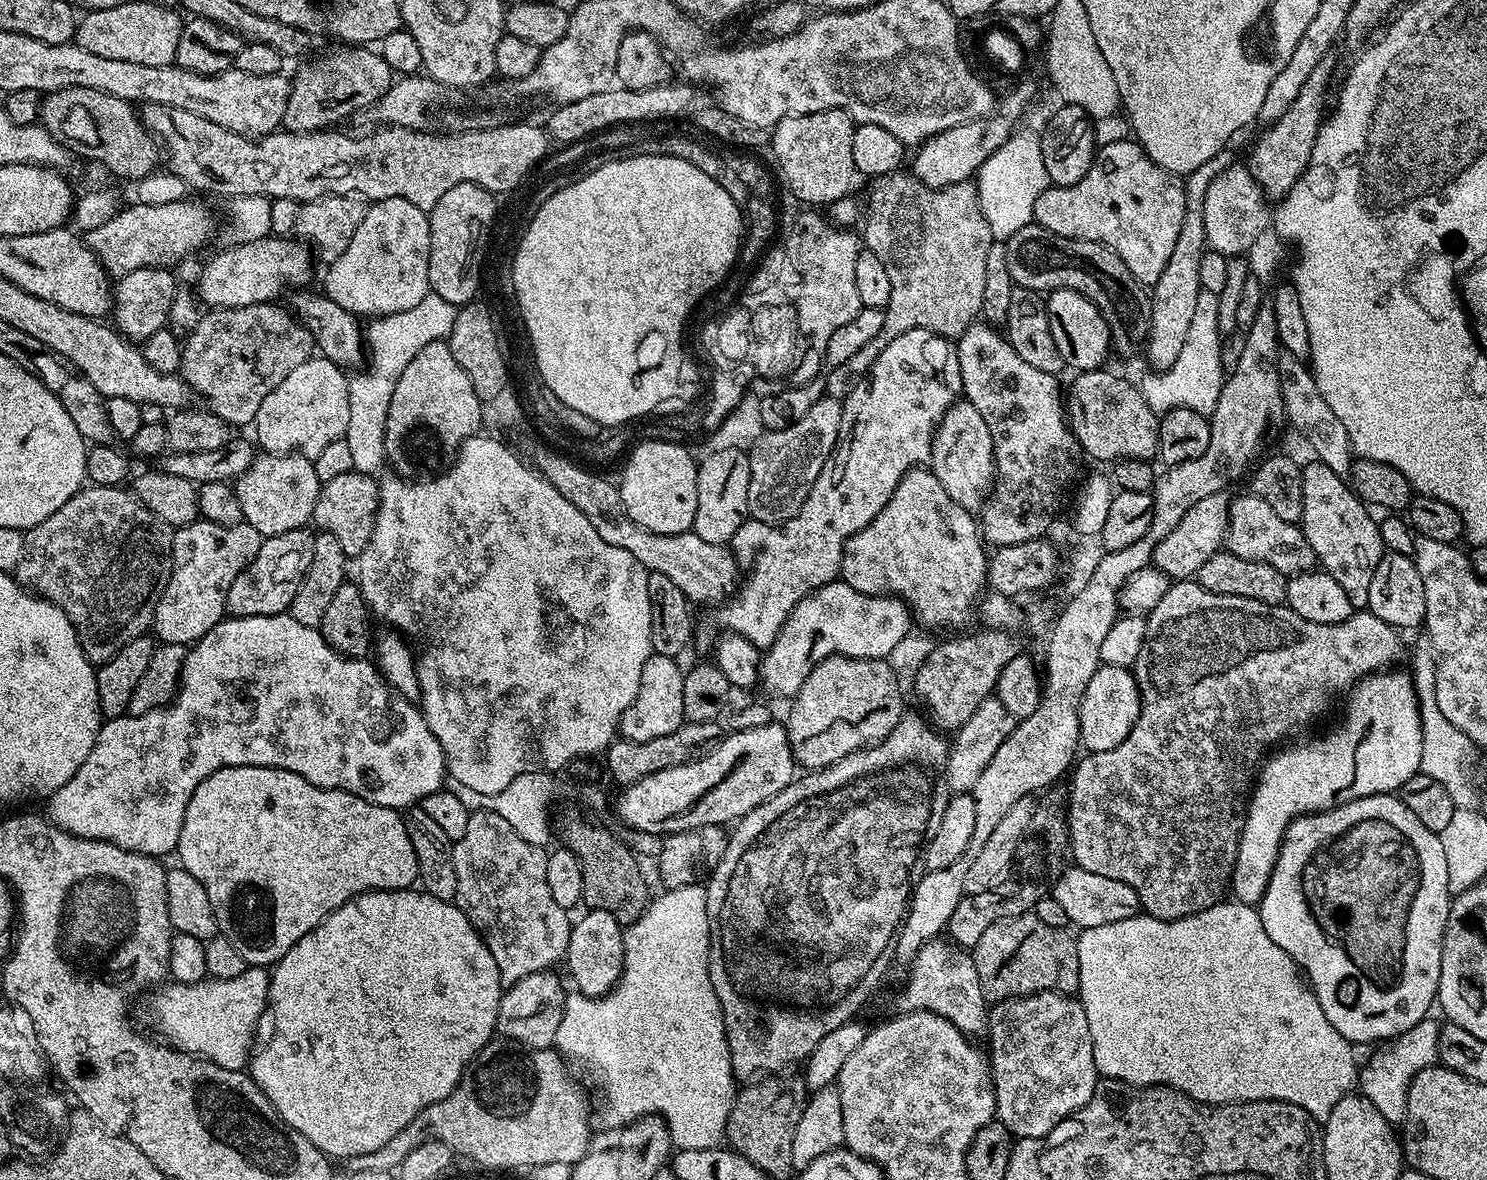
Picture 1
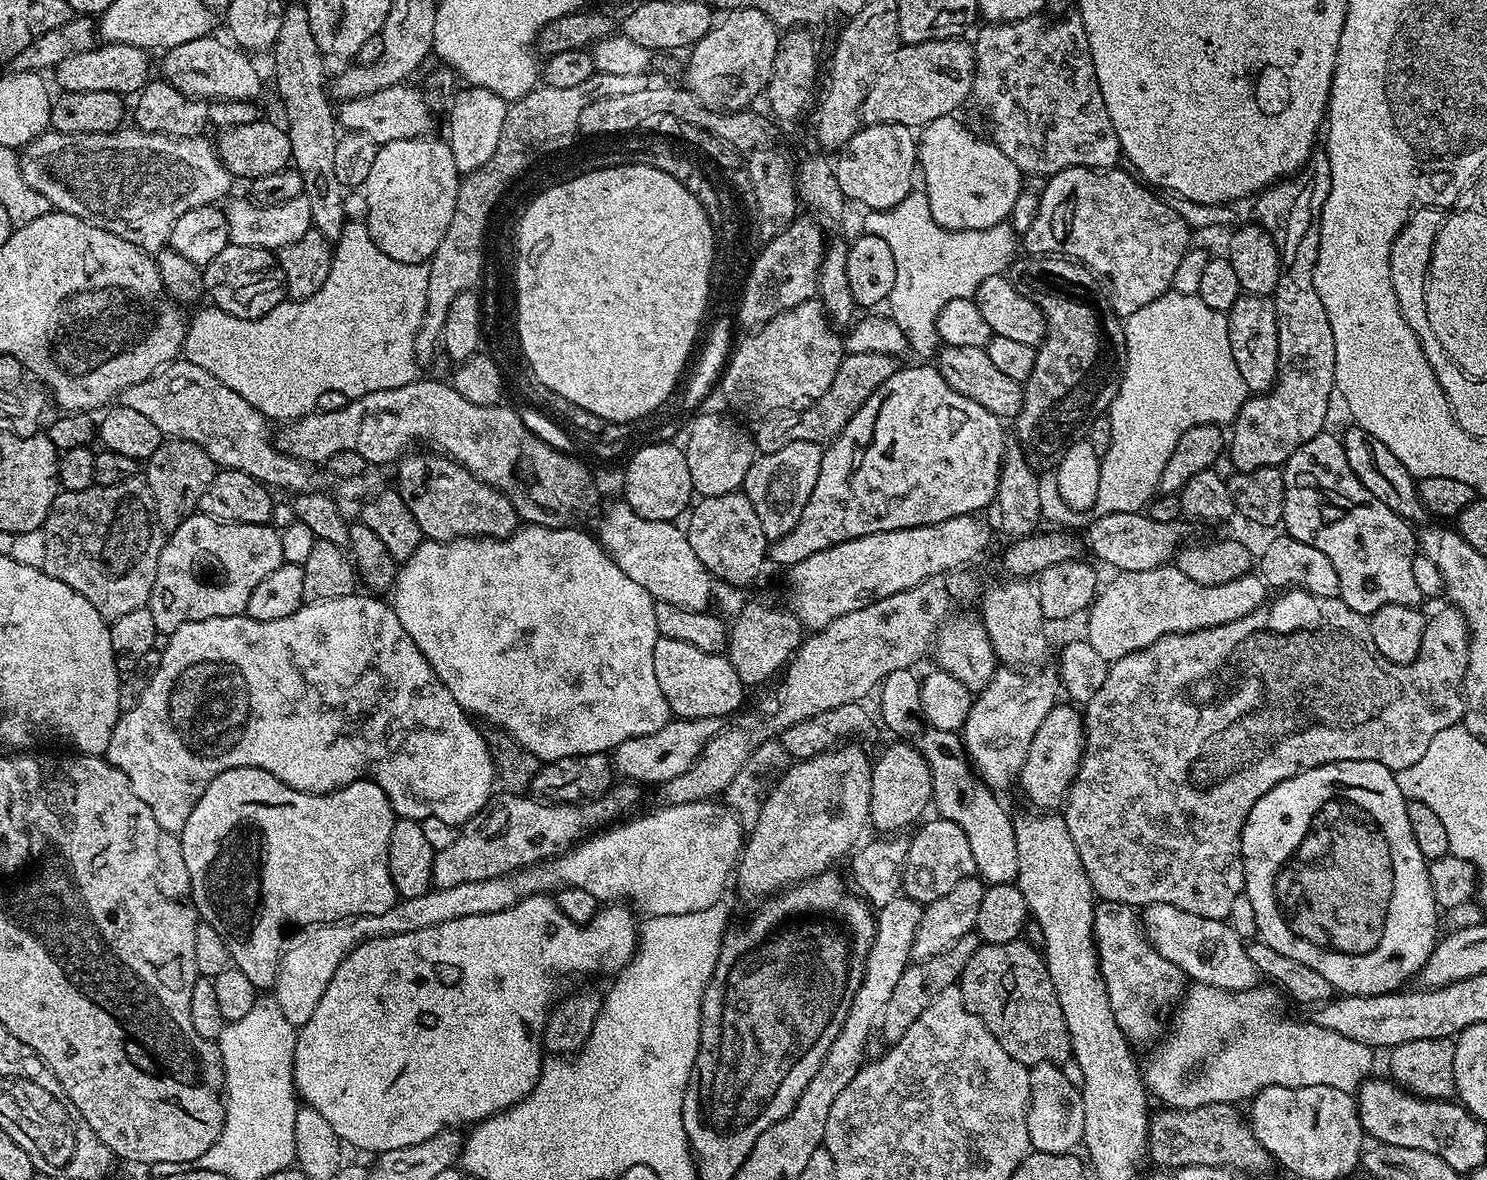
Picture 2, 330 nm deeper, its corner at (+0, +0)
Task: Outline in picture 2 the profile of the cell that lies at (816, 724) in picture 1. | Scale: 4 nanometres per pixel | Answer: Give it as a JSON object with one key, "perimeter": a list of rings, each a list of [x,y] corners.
{"perimeter":[[[848,742],[831,752],[823,752],[809,760],[797,760],[792,769],[771,785],[768,796],[760,805],[756,827],[747,833],[740,859],[734,869],[734,888],[744,896],[776,894],[813,876],[827,871],[834,860],[847,857],[853,851],[852,843],[869,827],[870,782],[873,761],[856,745]]]}

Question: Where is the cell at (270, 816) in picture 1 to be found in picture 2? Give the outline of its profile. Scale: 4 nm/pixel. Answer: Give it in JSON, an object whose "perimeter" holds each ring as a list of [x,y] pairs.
{"perimeter":[[[227,768],[206,786],[206,794],[202,794],[202,798],[198,798],[198,806],[194,806],[194,810],[190,813],[190,819],[186,821],[186,826],[178,833],[182,862],[186,862],[186,874],[190,874],[192,901],[196,904],[199,919],[203,923],[214,926],[214,930],[218,930],[218,934],[222,934],[228,947],[231,963],[238,970],[242,970],[242,974],[246,974],[246,978],[250,978],[250,982],[254,982],[257,990],[271,989],[276,983],[278,949],[285,943],[285,941],[283,942],[284,927],[287,924],[308,924],[307,926],[334,924],[343,922],[350,916],[386,914],[386,910],[394,907],[398,897],[394,882],[390,878],[388,847],[390,846],[390,830],[394,830],[394,822],[397,818],[386,794],[373,780],[356,780],[334,792],[317,794],[294,790],[278,778],[274,778],[274,774],[270,774],[266,770]]]}

